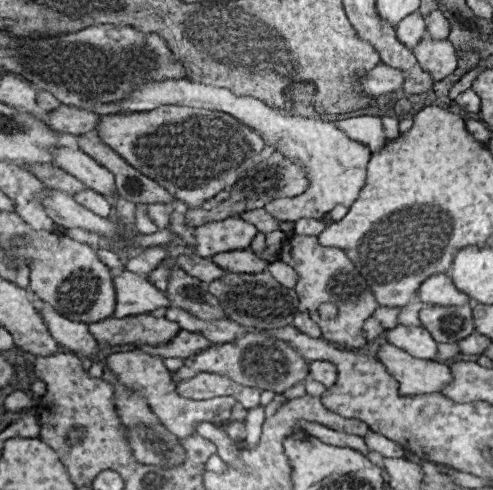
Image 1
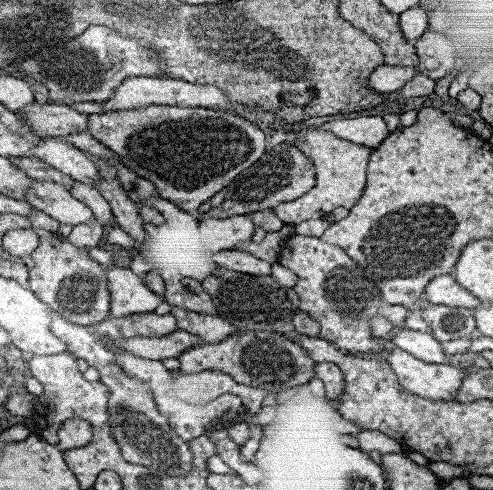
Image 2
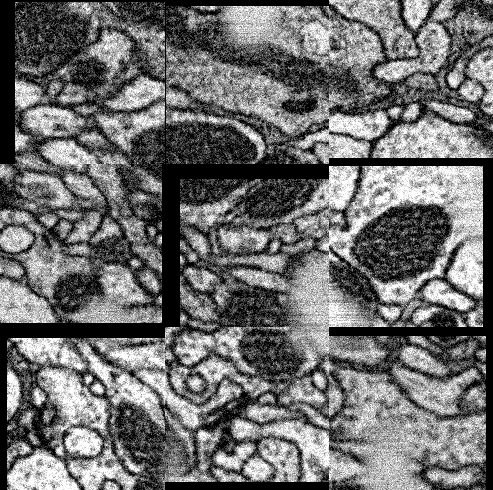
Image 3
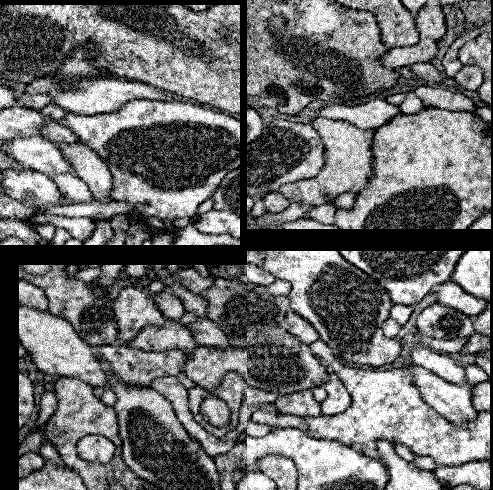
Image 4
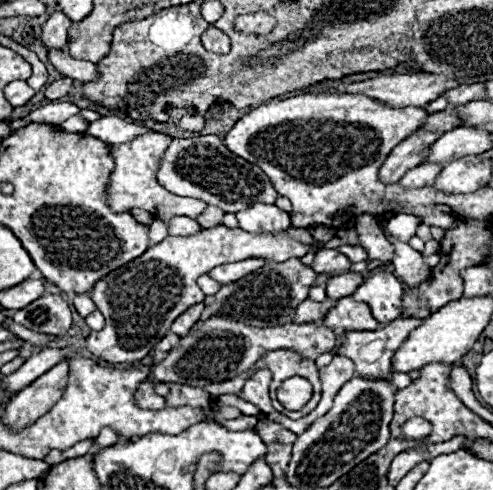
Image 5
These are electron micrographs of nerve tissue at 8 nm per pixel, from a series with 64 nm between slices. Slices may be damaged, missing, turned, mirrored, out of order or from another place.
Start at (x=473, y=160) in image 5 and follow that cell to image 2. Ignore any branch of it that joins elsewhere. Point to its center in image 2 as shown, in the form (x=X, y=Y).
(x=51, y=198)

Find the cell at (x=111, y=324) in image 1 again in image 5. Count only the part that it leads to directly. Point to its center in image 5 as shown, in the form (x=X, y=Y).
(x=349, y=315)

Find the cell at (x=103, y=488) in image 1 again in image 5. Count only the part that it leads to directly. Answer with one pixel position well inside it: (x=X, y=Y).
(x=402, y=464)

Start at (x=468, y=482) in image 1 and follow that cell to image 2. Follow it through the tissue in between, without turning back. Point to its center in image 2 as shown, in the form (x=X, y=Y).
(x=481, y=483)

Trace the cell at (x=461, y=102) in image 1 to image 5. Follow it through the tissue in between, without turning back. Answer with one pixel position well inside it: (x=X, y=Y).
(x=17, y=93)

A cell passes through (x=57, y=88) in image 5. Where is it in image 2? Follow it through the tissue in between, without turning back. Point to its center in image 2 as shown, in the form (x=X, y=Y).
(x=421, y=86)

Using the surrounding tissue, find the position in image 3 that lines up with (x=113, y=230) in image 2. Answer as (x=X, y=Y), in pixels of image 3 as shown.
(x=110, y=226)

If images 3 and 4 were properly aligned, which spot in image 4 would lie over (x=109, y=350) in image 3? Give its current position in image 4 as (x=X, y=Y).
(x=122, y=358)

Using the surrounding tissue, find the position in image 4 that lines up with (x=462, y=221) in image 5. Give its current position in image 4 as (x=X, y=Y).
(x=23, y=225)

